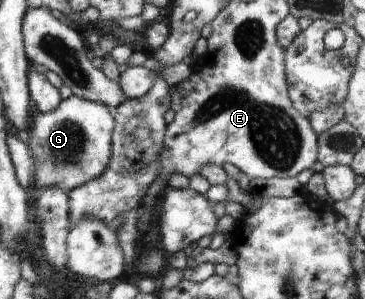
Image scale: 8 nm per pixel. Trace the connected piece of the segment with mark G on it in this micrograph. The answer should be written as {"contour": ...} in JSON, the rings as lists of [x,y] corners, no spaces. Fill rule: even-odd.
{"contour":[[[72,95],[63,99],[55,110],[33,110],[29,135],[31,154],[35,158],[35,172],[31,190],[59,188],[65,194],[99,178],[109,164],[115,120],[111,110],[101,102],[93,102]]]}

